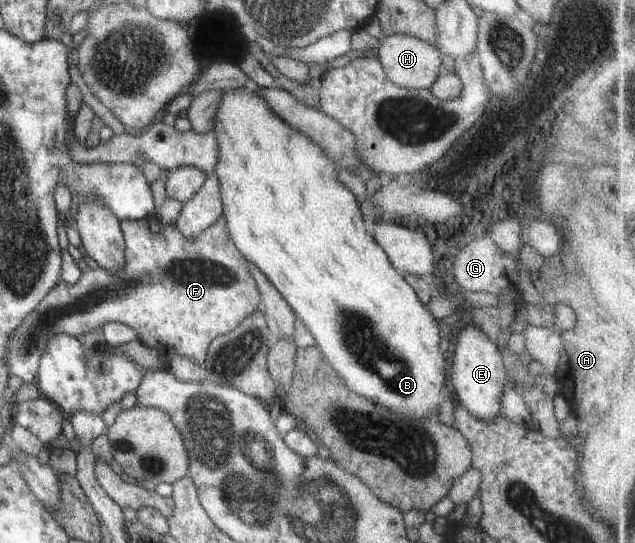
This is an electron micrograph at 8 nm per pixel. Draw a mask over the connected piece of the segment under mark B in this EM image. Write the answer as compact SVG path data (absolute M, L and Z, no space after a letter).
M234 88L224 91L214 118L214 133L218 144L217 166L213 170L217 175L220 186L220 201L222 202L222 215L225 216L227 232L234 245L241 254L252 262L269 279L271 284L281 293L287 304L294 310L307 330L314 336L315 346L319 348L322 358L339 376L342 383L353 393L369 398L383 408L389 408L400 415L410 419L426 419L429 415L438 414L437 409L444 401L443 387L447 378L447 362L444 353L439 349L441 335L439 323L423 304L413 287L405 282L402 273L393 268L387 253L375 242L374 236L367 233L365 220L361 213L360 203L355 195L338 179L335 166L325 157L322 149L313 139L296 131L287 124L267 104L265 98L248 88Z

